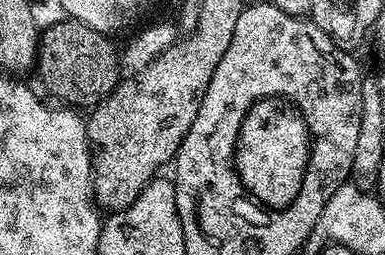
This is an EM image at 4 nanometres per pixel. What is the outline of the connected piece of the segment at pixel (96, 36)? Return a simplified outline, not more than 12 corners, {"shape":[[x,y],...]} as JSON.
{"shape":[[83,22],[40,31],[35,74],[62,103],[96,107],[123,66]]}

